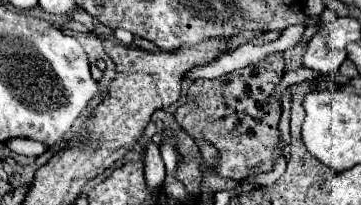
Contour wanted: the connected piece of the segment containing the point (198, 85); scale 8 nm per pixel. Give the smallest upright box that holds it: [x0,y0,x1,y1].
[175,52,285,182]

